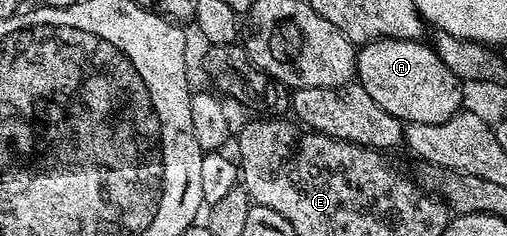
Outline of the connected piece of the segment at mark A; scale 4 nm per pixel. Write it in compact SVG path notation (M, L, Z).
M376 40L360 45L355 80L387 114L395 114L405 124L447 122L447 118L462 111L462 81L421 40Z

